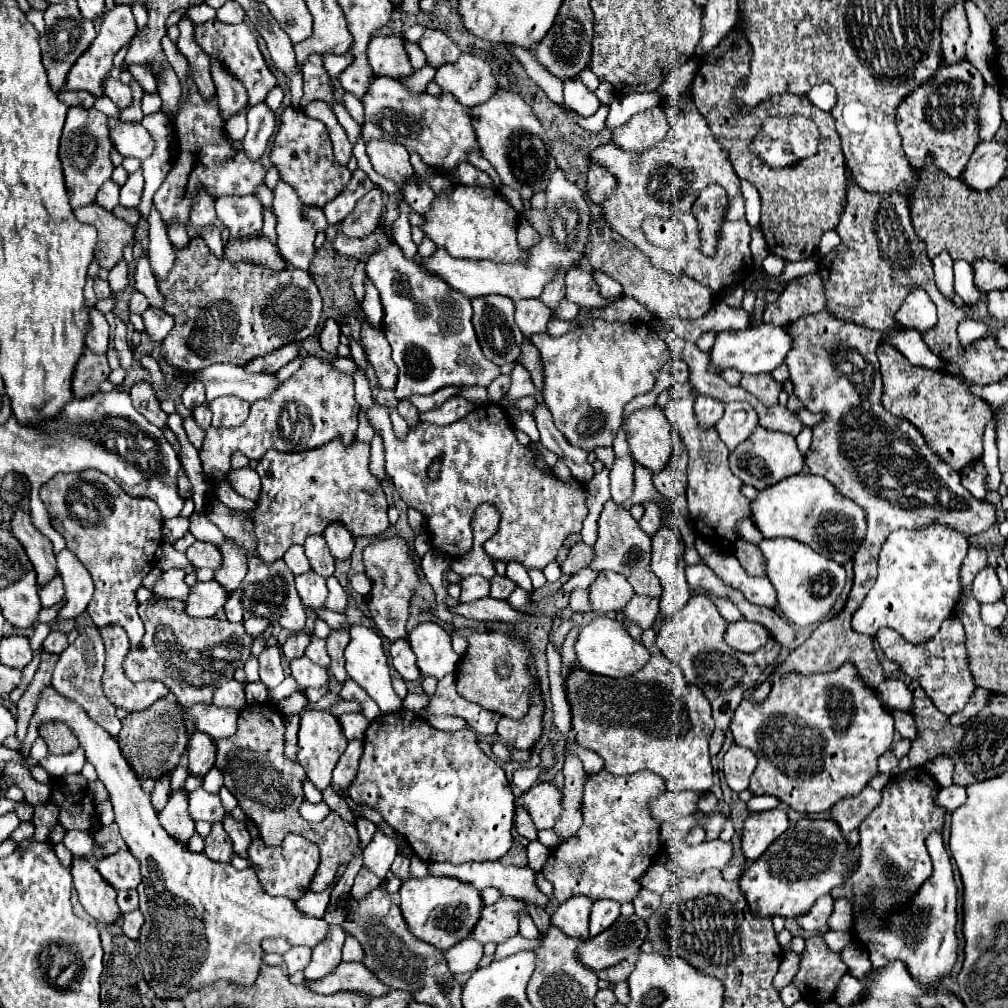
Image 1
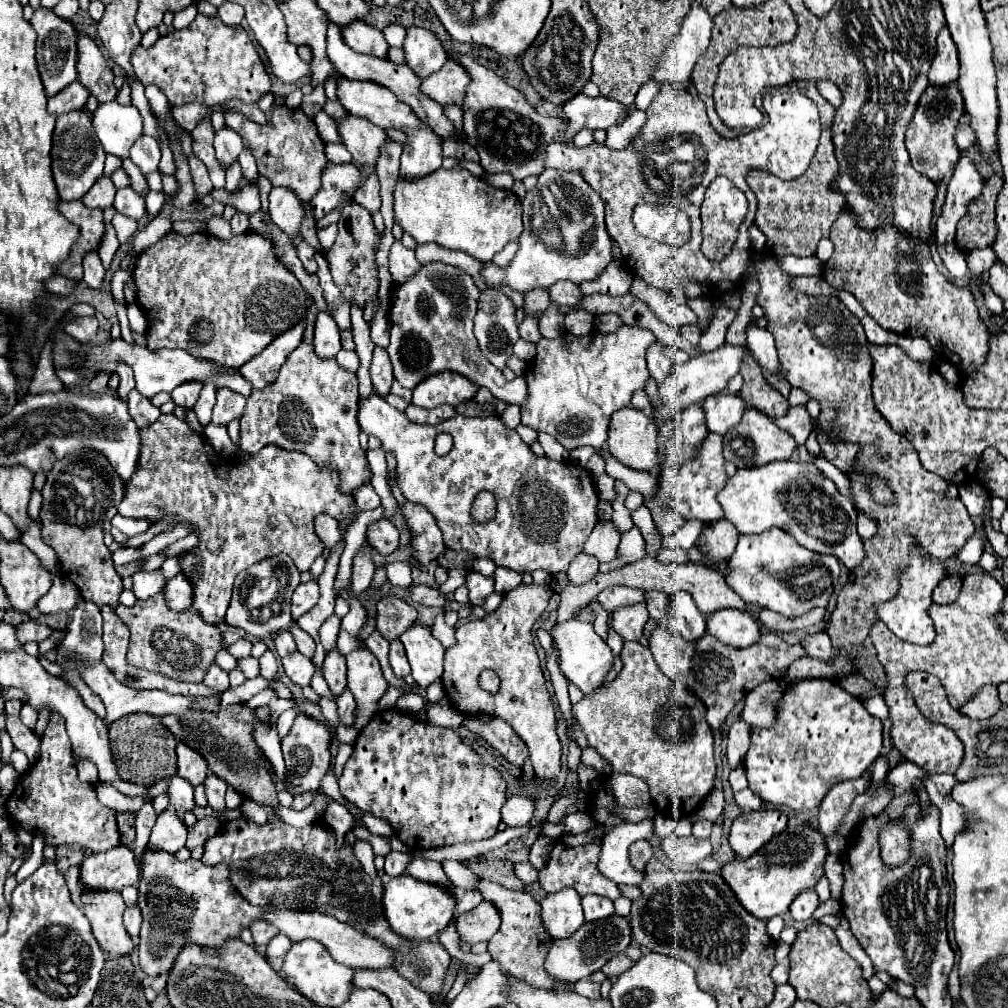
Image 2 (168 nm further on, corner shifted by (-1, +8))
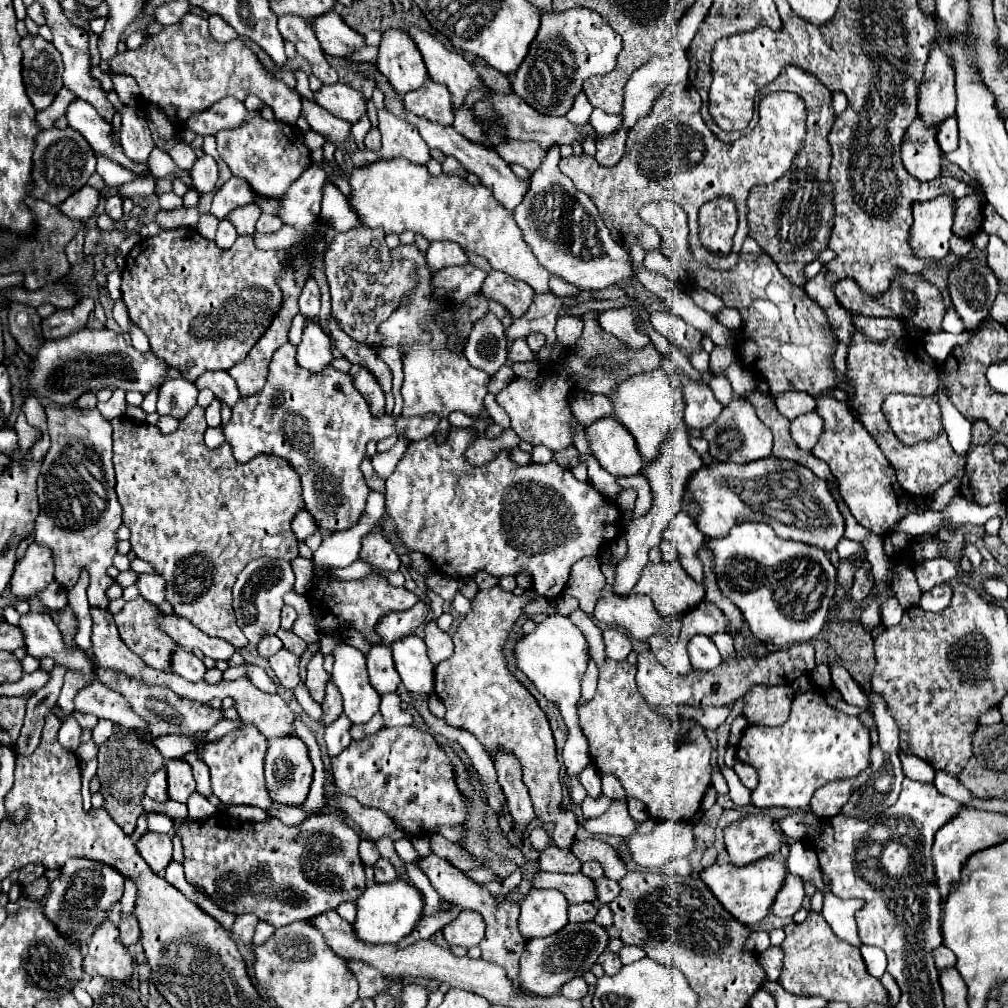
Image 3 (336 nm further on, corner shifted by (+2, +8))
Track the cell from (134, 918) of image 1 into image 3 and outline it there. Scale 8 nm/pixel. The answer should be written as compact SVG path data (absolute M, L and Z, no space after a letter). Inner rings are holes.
M127 914L125 918L121 918L119 930L121 930L121 942L125 946L131 946L131 944L139 942L139 938L141 938L141 930L139 930L135 914Z

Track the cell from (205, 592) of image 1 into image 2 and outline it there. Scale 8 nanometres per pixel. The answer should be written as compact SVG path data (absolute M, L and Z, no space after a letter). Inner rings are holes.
M176 574L174 578L170 578L166 582L162 594L164 594L168 608L172 608L176 612L182 612L184 608L192 606L192 586L180 574Z

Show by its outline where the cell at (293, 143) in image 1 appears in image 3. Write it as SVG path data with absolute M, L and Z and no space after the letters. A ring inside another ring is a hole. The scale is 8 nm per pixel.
M253 118L253 122L243 122L233 130L219 130L215 134L217 150L225 164L235 176L245 178L259 196L281 198L289 190L289 184L311 166L311 152L305 148L303 132L297 126L281 124L277 120Z

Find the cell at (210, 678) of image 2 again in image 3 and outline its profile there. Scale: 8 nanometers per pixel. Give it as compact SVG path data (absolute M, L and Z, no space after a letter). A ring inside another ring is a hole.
M185 648L175 650L171 670L175 674L183 676L185 680L191 680L191 682L201 682L205 678L205 672L207 672L203 660L199 660L197 656L193 656L193 652L189 652Z

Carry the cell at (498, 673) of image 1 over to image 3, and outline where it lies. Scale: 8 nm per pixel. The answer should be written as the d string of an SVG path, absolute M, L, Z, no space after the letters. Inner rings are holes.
M499 586L481 590L473 600L473 612L465 616L453 634L455 654L435 668L435 694L447 706L447 724L475 734L489 754L493 754L495 746L501 746L521 760L523 782L529 788L537 818L543 824L555 824L553 840L559 848L571 848L579 824L575 812L563 810L559 804L563 788L559 782L559 762L555 758L555 740L549 720L533 694L509 672L505 658L505 644L517 618L523 616L523 608L537 598L541 596L537 596L533 588L525 590L521 596L505 592Z

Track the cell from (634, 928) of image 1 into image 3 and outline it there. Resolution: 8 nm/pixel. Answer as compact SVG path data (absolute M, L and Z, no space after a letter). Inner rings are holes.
M581 922L567 924L553 936L529 940L525 946L525 954L521 956L521 974L515 982L521 990L529 994L557 994L563 988L563 984L567 984L567 980L583 976L585 970L591 970L595 966L599 954L607 950L609 938L609 930L599 926L597 922Z

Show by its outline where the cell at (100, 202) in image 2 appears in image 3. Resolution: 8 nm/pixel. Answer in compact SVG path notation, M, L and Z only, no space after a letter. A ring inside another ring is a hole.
M87 184L85 188L81 188L81 192L69 196L69 200L65 200L65 204L61 204L59 208L75 220L87 220L95 214L99 200L101 200L101 190Z

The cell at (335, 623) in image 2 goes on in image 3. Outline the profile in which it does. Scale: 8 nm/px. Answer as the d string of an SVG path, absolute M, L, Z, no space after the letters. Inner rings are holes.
M317 652L307 664L307 678L305 678L305 686L315 702L323 702L327 680L329 680L329 674L323 668L323 654Z

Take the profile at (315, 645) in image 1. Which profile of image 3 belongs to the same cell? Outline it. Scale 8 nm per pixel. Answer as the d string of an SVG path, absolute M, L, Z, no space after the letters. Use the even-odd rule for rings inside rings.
M279 630L277 632L277 636L283 640L283 646L289 650L289 652L293 652L295 656L303 656L303 652L307 650L307 642L303 642L299 636L295 636L291 630Z

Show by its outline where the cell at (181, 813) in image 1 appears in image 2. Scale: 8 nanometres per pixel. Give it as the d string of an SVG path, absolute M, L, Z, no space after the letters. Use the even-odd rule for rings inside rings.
M166 810L156 818L156 824L148 840L148 848L152 848L154 852L162 850L162 852L176 854L180 848L184 848L186 834L188 830L184 822L178 818L178 814L174 810Z

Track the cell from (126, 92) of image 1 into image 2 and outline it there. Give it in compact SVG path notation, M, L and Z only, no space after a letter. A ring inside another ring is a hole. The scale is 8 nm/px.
M78 30L78 62L76 62L76 70L78 70L78 82L82 86L88 88L88 92L98 100L98 102L112 102L116 100L118 90L112 86L114 74L110 70L110 66L106 64L104 56L100 54L100 48L96 44L96 40Z

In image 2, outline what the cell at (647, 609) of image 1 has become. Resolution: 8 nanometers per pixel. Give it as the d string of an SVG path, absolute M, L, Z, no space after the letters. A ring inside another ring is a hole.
M638 604L636 608L620 608L612 614L612 628L620 634L624 642L634 640L638 642L642 638L644 624L648 622L648 610L644 604Z

